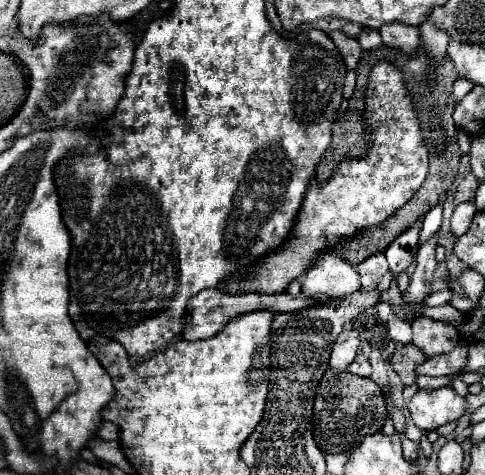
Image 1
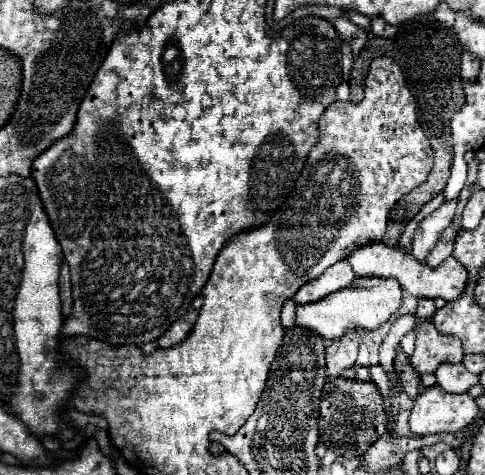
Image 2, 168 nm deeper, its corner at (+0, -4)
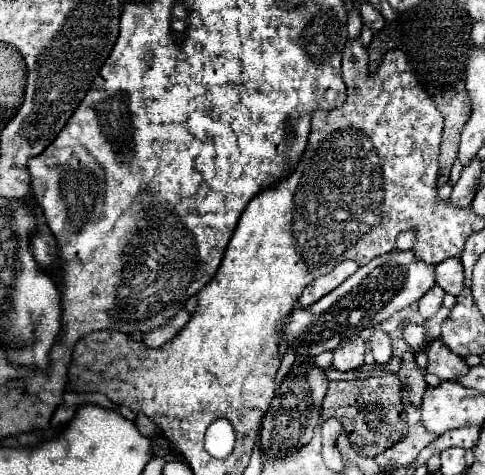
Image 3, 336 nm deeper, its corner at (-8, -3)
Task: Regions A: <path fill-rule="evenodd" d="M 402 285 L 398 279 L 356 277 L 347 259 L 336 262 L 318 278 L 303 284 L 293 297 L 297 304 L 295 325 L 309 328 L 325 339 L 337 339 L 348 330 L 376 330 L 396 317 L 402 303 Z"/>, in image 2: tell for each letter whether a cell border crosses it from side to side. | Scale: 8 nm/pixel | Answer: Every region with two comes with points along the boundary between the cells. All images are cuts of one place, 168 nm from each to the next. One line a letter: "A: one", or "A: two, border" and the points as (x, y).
A: two, border (356, 277), (349, 286), (342, 290), (334, 291), (322, 299), (297, 305)

